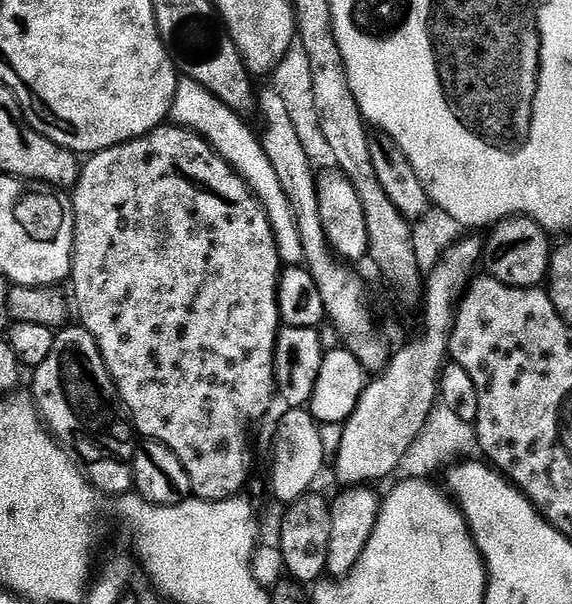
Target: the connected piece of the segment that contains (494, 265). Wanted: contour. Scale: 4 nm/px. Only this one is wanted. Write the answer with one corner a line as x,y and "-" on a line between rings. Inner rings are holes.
517,215
494,224
486,235
487,243
485,239
481,247
481,263
487,266
484,268
491,278
510,287
537,287
548,282
553,242
541,224

